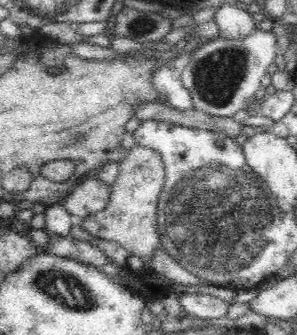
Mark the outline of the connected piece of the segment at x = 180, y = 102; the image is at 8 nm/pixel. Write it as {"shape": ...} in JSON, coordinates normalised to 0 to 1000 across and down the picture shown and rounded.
{"shape":[[[643,161],[609,164],[562,191],[539,191],[515,224],[508,224],[508,251],[529,269],[535,293],[603,331],[646,325],[643,281],[609,251],[609,218],[630,188],[643,179]]]}

